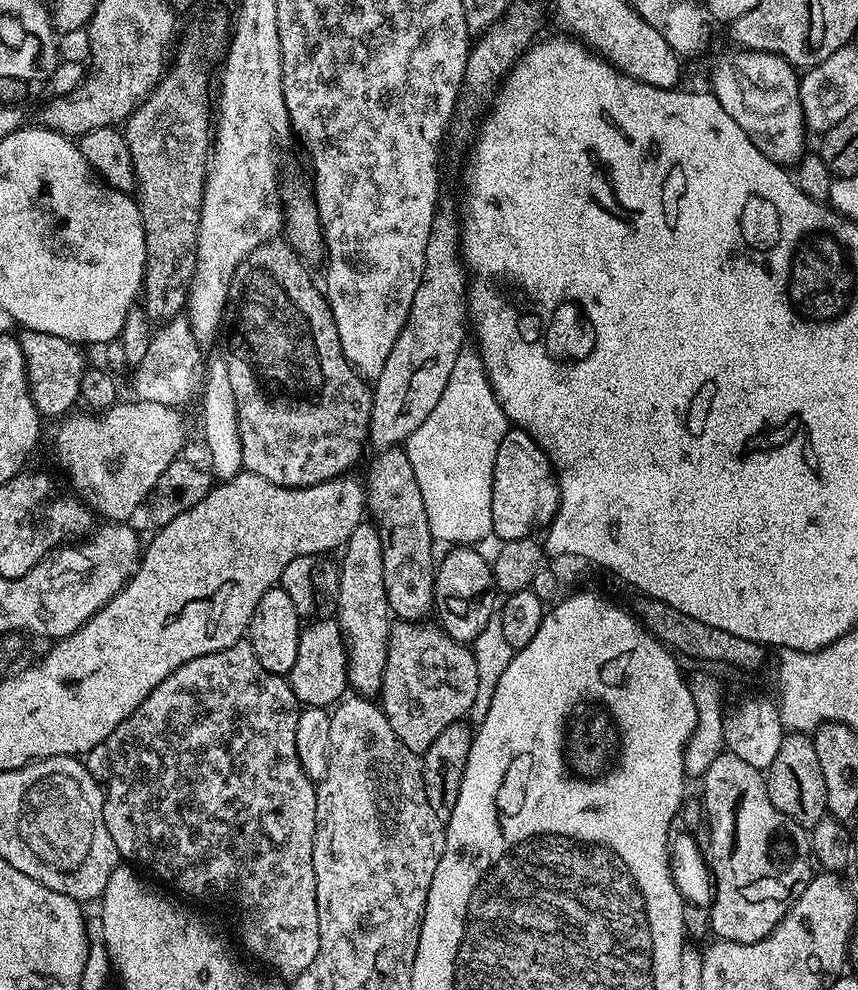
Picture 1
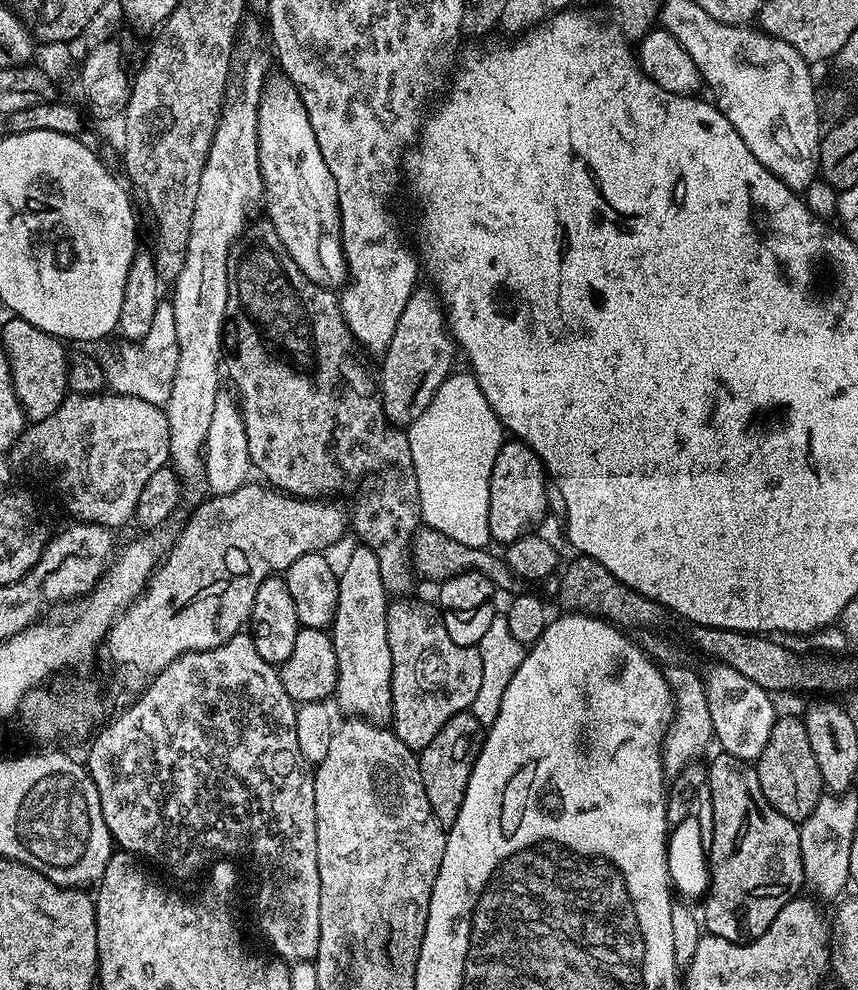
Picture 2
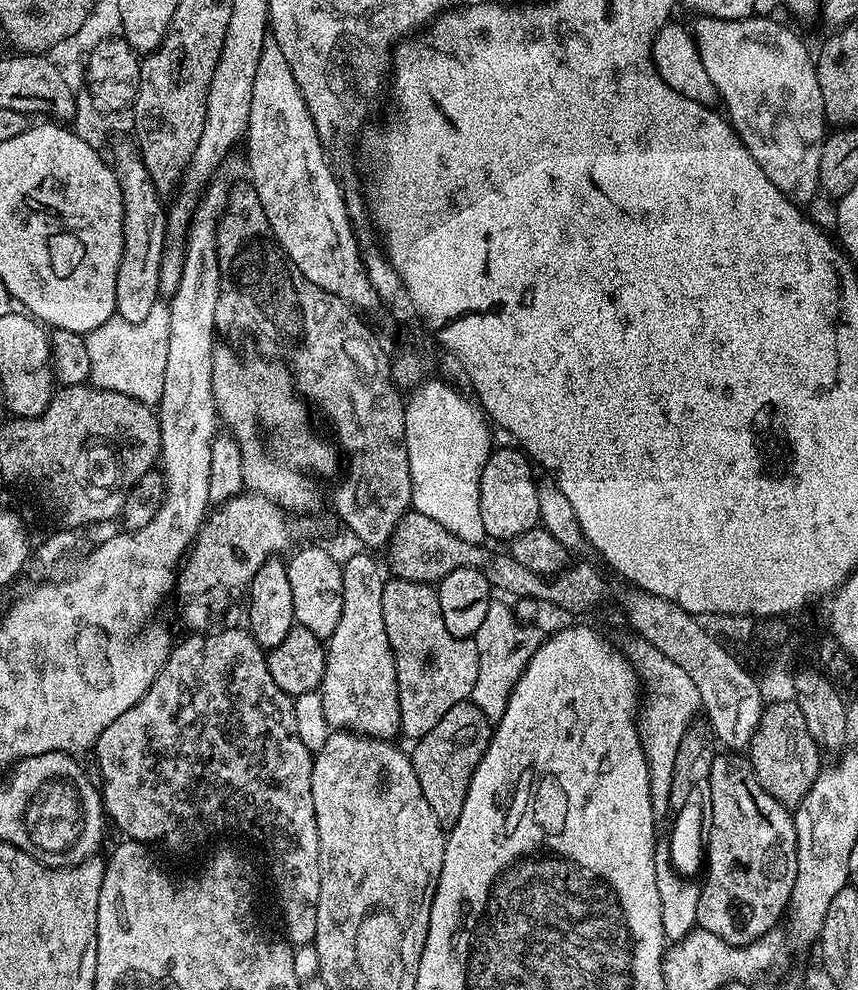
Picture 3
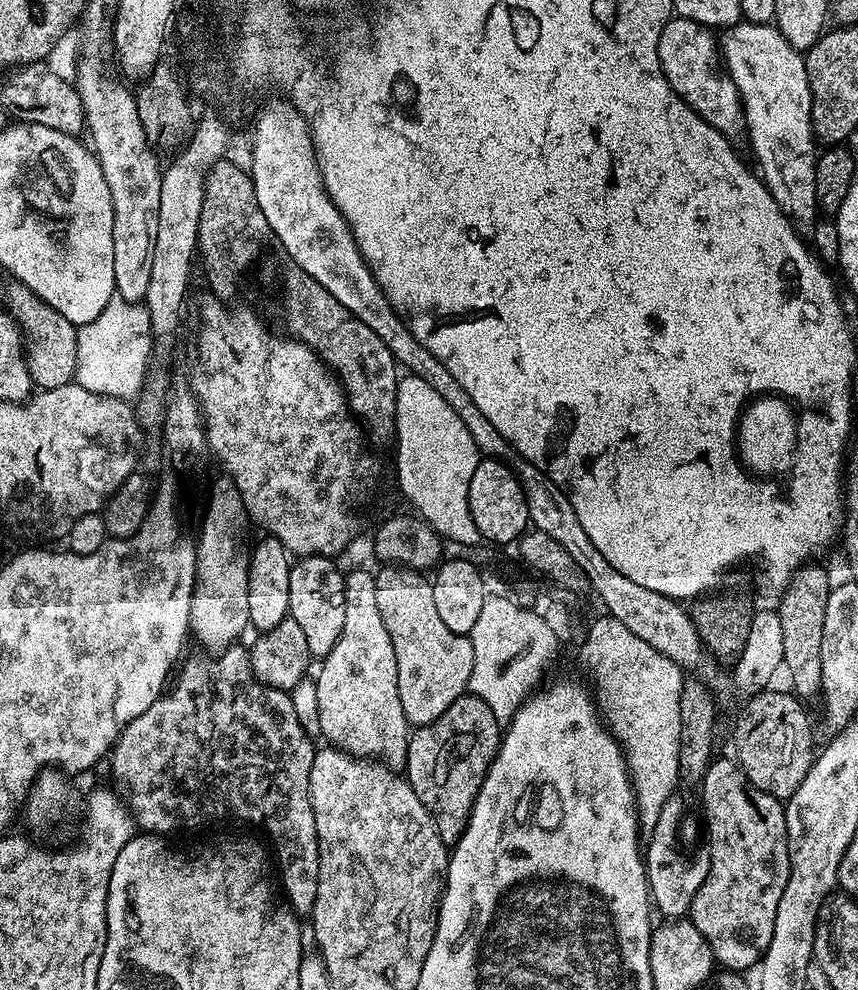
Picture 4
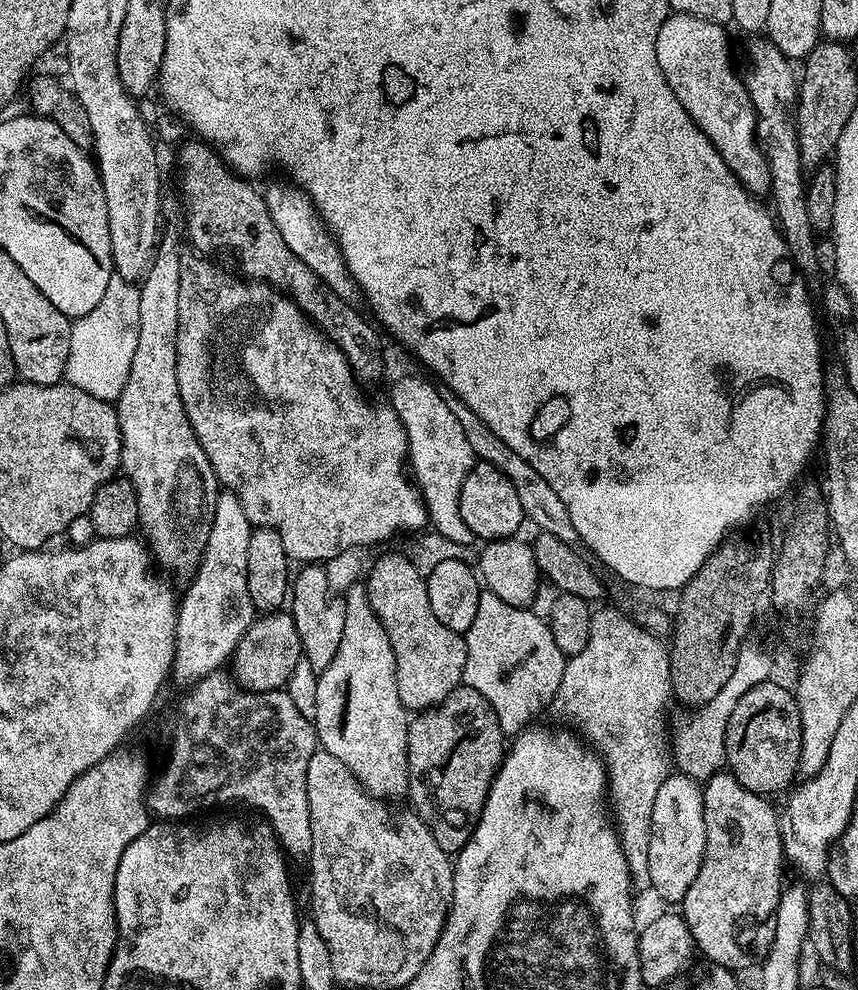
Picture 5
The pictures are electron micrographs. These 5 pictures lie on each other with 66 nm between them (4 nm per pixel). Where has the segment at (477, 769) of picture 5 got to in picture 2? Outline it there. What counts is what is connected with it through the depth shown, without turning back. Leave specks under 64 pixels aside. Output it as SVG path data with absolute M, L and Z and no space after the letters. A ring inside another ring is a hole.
M470 711L459 712L434 734L434 742L419 753L420 773L426 786L426 798L430 802L430 810L445 826L452 825L458 818L458 810L462 806L462 798L466 794L468 779L480 751L482 740L482 725Z

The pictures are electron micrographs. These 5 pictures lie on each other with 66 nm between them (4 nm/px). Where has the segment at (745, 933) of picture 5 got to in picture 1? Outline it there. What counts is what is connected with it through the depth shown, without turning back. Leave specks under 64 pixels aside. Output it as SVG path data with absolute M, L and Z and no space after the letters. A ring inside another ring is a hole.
M725 750L703 772L702 809L706 826L708 822L706 856L714 881L711 931L721 940L753 944L778 926L786 910L812 881L810 836L770 802L765 777L750 762L742 762L742 758Z

